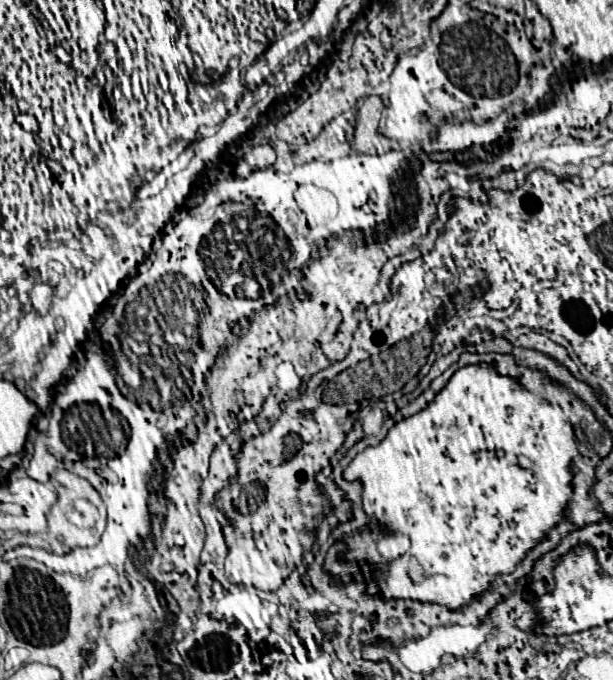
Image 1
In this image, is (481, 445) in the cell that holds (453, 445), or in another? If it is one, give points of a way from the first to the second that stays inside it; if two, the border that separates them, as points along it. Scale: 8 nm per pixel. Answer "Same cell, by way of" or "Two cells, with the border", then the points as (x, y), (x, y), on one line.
Same cell, by way of (469, 428)

